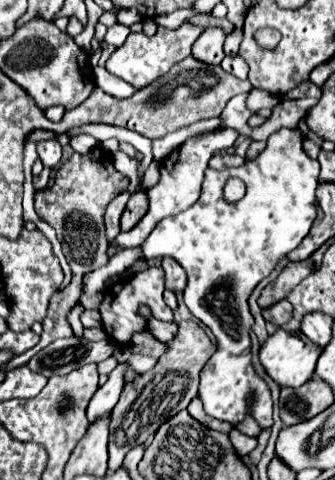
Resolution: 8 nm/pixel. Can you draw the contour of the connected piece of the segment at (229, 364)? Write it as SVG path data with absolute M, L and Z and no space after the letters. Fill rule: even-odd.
M281 128L279 132L275 132L275 134L269 136L269 140L267 140L267 148L265 148L265 150L263 150L255 160L245 162L243 166L237 166L237 168L223 168L223 170L207 168L207 172L205 172L205 180L203 180L203 186L201 186L201 196L199 196L199 200L197 200L191 208L187 208L185 212L179 212L179 214L175 214L175 216L163 218L163 220L155 226L155 230L149 234L149 238L145 240L145 244L141 246L143 256L141 256L137 262L147 262L147 260L151 260L151 258L165 258L165 256L171 256L171 258L175 258L175 260L183 266L183 270L187 272L187 288L185 288L185 292L183 292L185 304L187 304L189 312L191 312L195 318L199 318L199 320L201 320L201 322L203 322L203 324L213 332L213 336L217 338L217 350L215 350L215 354L209 358L209 362L205 364L205 368L201 370L199 396L201 396L201 400L203 400L203 408L205 408L205 412L207 412L209 416L215 416L215 418L219 418L219 420L227 420L227 422L231 422L233 426L235 426L237 422L241 422L247 414L251 414L251 416L255 418L255 422L257 422L261 428L269 428L269 426L273 426L273 418L271 418L273 408L271 408L271 392L269 392L269 386L267 386L267 382L265 382L261 376L257 376L257 372L253 370L253 364L251 364L251 336L249 336L249 332L253 330L255 320L253 320L253 316L251 316L251 312L249 312L247 298L251 296L253 288L255 288L263 278L267 278L267 276L275 270L275 266L279 264L279 260L287 258L287 254L289 254L291 250L295 250L295 248L299 246L299 242L307 236L307 232L309 232L309 228L311 228L311 224L313 224L313 220L315 220L315 216L317 216L317 206L315 206L315 188L317 188L317 178L319 178L319 162L313 160L313 158L309 158L309 156L303 152L299 130L287 130L287 128ZM229 178L239 178L239 180L243 180L245 186L247 186L247 194L245 194L239 202L227 202L225 196L223 196L223 186L225 186L225 182L227 182Z

